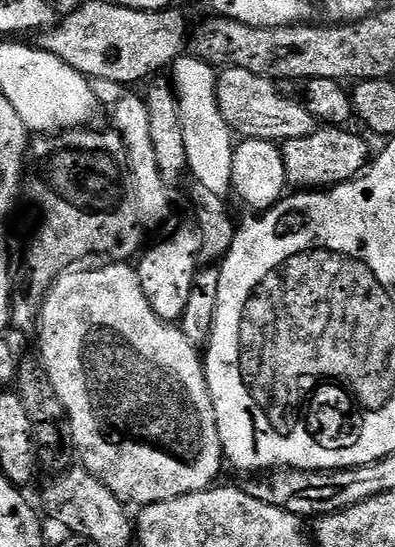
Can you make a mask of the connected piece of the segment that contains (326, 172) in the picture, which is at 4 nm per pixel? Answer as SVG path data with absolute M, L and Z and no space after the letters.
M326 124L315 128L308 136L288 138L281 143L282 159L287 183L291 187L314 192L319 188L338 186L341 182L352 182L366 169L372 158L372 150L358 134L338 124Z

